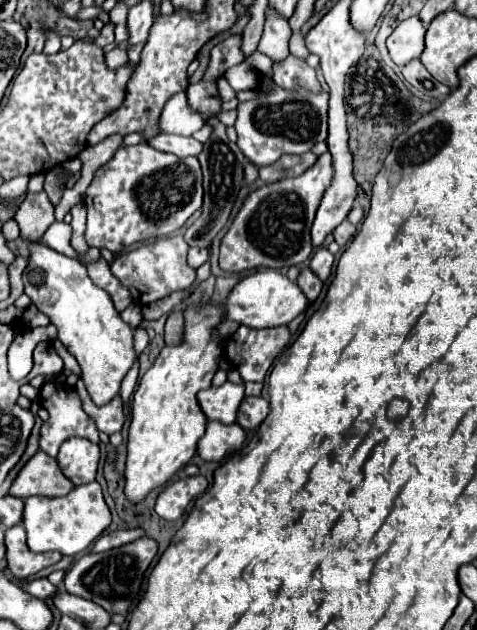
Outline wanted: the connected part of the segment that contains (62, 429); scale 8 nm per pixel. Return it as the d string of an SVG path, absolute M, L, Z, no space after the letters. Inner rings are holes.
M67 405L67 409L49 409L49 419L41 427L41 451L55 457L61 443L69 437L85 437L91 443L99 443L99 431L81 405Z

